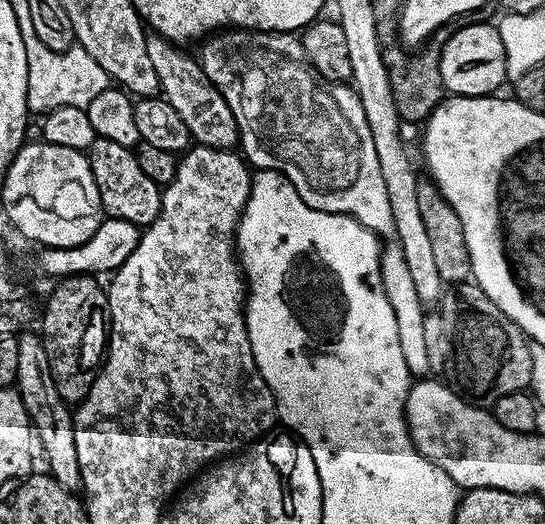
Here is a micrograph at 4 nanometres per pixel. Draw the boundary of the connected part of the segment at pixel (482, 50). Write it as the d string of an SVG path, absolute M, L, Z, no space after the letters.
M474 22L471 26L462 26L446 42L442 54L438 58L438 67L443 87L451 95L465 98L490 96L501 82L507 81L506 57L504 44L498 35L497 25L485 26L482 22Z

